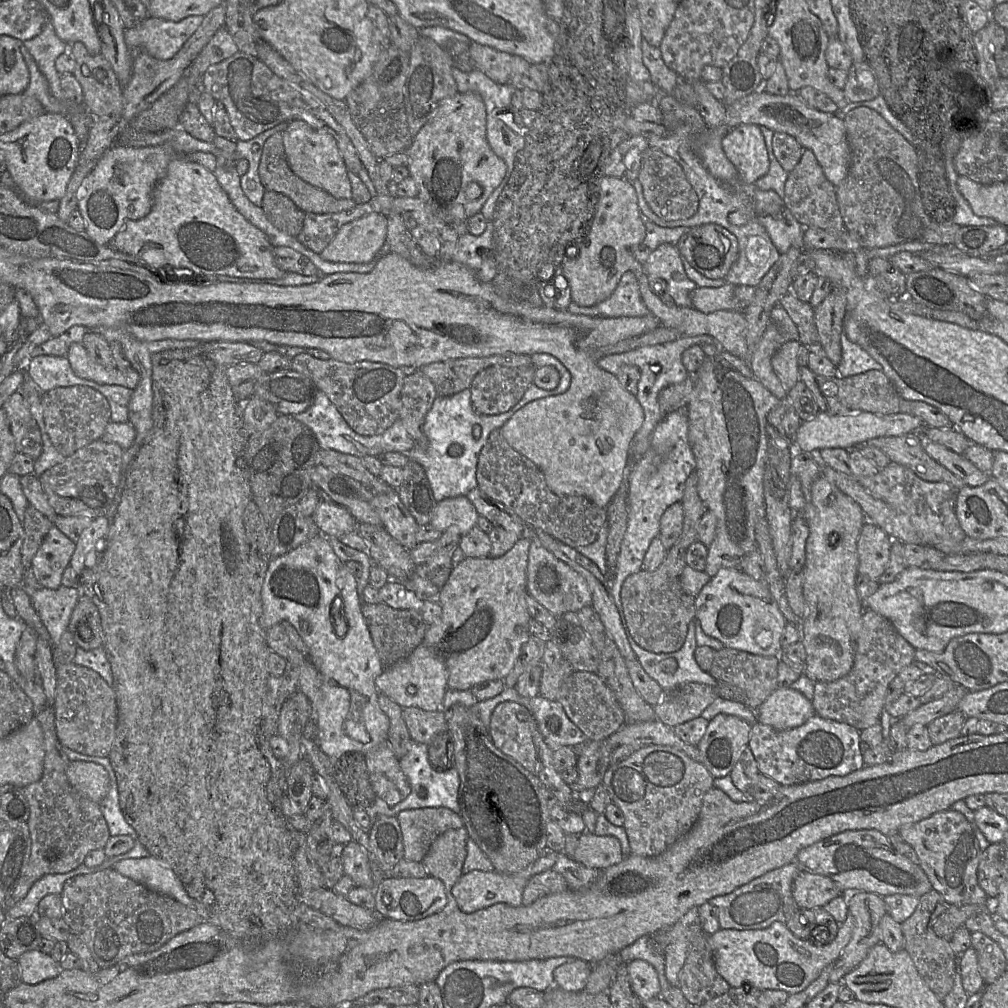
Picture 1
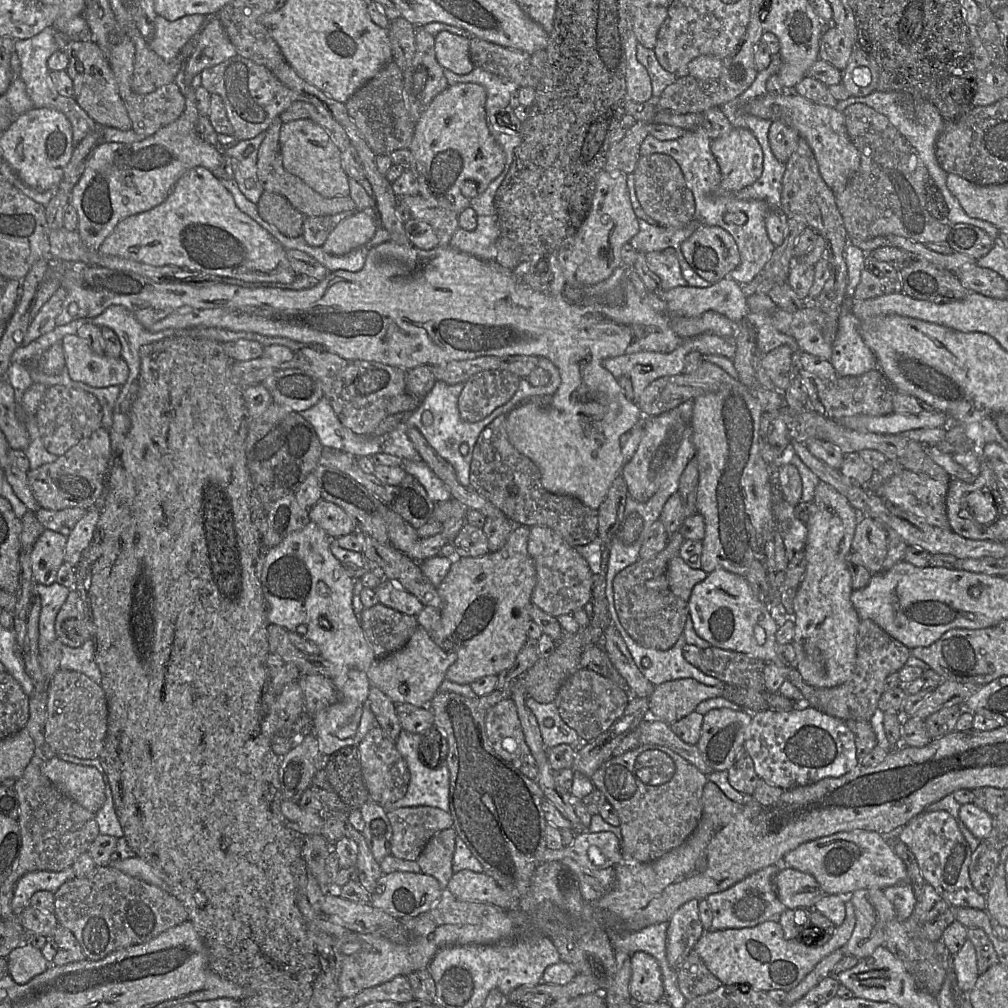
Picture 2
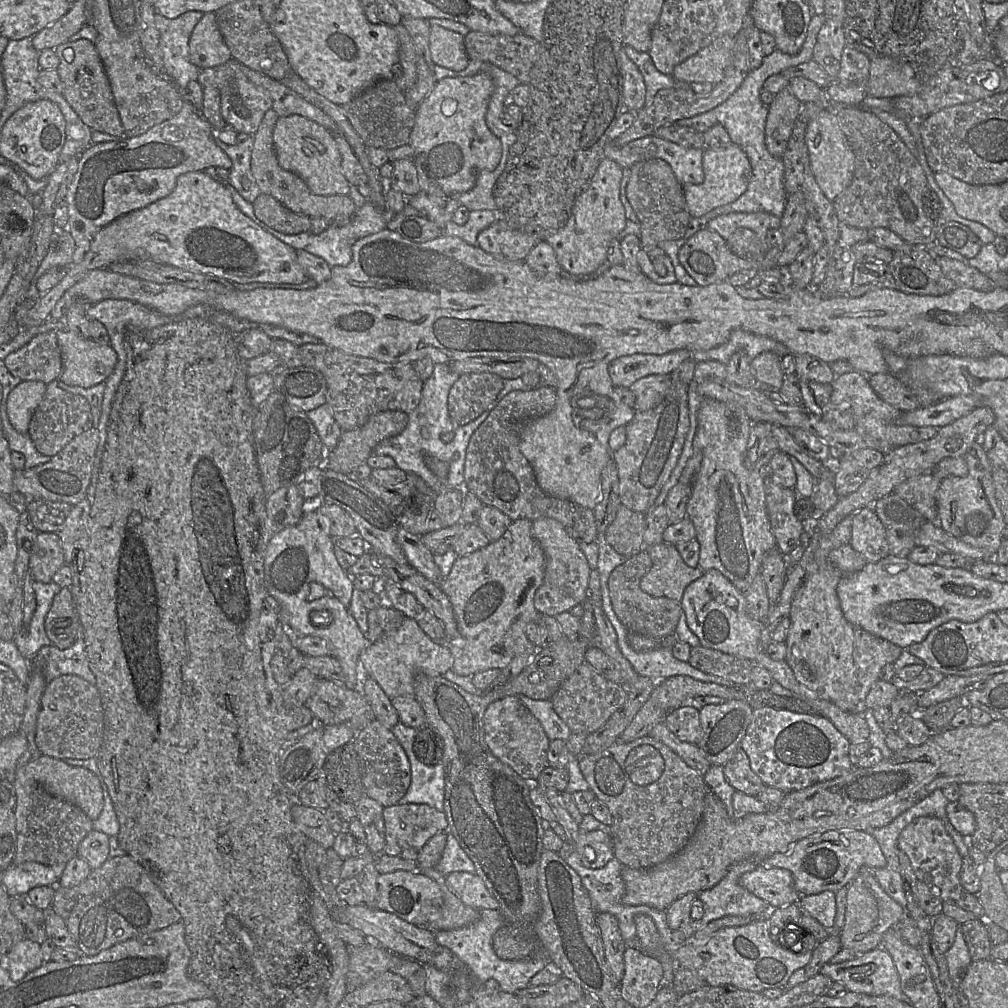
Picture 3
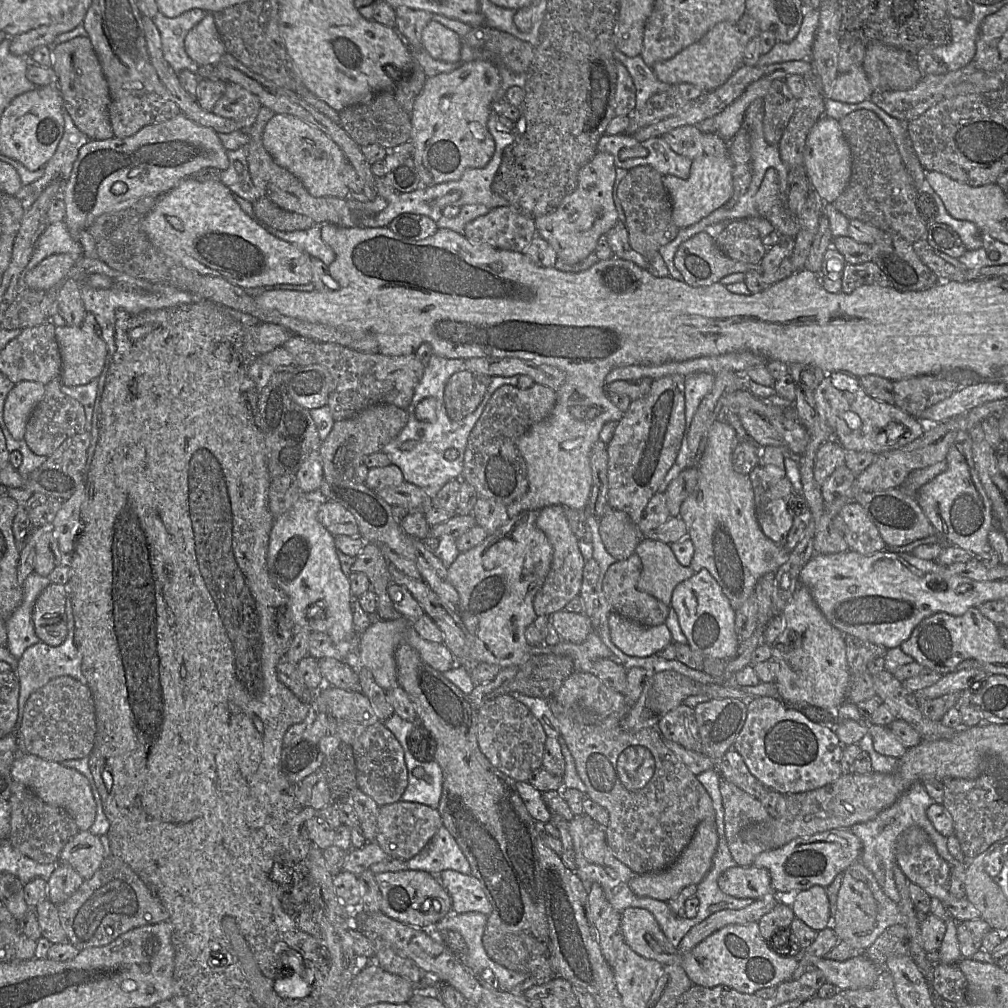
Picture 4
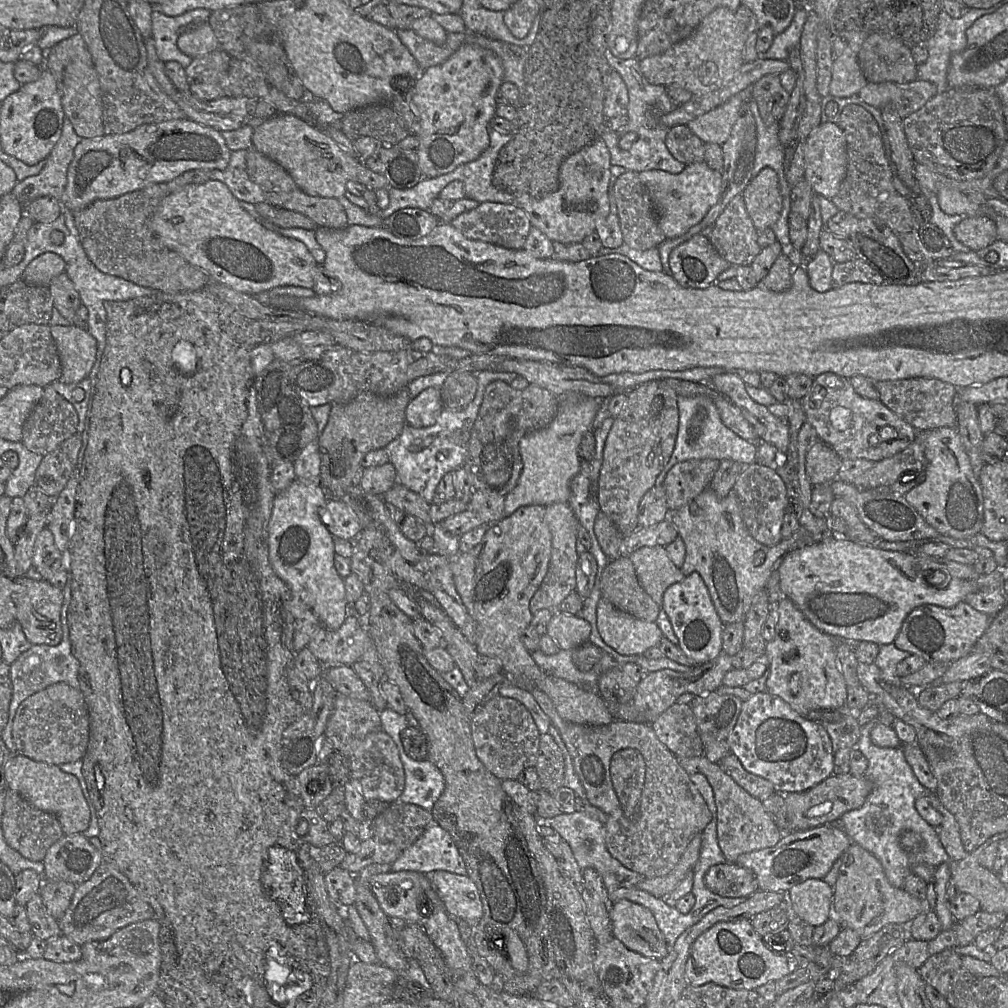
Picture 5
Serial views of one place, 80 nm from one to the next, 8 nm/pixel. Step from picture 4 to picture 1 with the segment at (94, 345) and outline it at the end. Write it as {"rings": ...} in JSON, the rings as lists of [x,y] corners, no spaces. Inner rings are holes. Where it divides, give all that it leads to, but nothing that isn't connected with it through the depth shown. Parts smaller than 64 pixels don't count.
{"rings":[[[83,343],[71,344],[66,358],[78,377],[99,384],[120,385],[133,390],[140,380],[139,373],[132,367],[127,370],[120,370],[117,367],[108,368],[97,363],[89,355]]]}

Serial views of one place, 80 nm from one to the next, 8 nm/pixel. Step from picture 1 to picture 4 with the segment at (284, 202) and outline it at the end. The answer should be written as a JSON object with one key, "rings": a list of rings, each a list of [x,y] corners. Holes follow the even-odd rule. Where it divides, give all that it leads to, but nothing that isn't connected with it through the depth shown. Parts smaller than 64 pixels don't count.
{"rings":[[[261,197],[252,204],[256,217],[275,230],[281,232],[302,231],[315,225],[311,218],[285,211],[265,197]]]}

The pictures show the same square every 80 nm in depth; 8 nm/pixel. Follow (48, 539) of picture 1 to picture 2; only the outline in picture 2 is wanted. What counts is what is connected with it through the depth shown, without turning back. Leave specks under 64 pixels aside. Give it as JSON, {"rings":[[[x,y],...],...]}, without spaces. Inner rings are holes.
{"rings":[[[45,529],[31,552],[32,576],[36,583],[51,585],[57,580],[57,572],[65,562],[67,536]]]}

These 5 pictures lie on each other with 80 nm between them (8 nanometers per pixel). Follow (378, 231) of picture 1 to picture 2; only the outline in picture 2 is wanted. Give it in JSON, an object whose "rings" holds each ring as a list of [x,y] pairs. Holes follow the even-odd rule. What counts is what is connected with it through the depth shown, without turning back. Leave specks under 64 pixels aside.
{"rings":[[[355,211],[329,234],[322,249],[330,255],[342,256],[354,249],[368,247],[379,222],[370,211]]]}

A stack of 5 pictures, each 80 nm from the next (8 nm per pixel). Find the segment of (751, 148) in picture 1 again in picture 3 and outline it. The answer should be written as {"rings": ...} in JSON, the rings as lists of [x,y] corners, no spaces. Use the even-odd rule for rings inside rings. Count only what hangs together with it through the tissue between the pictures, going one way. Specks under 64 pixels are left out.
{"rings":[[[731,142],[716,149],[706,148],[702,165],[704,181],[700,184],[683,186],[686,204],[692,218],[699,218],[715,208],[735,201],[747,190],[752,174],[747,154],[740,146]]]}

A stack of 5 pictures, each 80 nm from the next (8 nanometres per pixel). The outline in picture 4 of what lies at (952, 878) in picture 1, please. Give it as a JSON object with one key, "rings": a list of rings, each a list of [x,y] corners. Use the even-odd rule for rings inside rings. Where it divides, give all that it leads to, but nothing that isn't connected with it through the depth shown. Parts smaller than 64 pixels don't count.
{"rings":[[[911,827],[898,837],[896,863],[910,882],[917,883],[928,892],[931,898],[937,898],[944,903],[957,922],[981,918],[979,910],[966,896],[956,897],[951,893],[951,866],[937,853],[935,845],[923,829]]]}

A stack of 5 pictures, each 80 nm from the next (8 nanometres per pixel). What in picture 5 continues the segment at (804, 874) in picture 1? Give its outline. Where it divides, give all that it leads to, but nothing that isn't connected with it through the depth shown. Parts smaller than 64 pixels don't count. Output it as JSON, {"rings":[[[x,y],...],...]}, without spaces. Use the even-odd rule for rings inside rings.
{"rings":[[[735,862],[711,866],[704,880],[708,889],[723,897],[748,897],[759,890],[755,874]]]}

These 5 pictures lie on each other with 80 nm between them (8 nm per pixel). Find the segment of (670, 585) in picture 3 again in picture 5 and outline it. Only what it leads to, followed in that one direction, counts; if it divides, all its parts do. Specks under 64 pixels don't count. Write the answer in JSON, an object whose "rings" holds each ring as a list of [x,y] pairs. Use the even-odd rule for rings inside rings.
{"rings":[[[643,546],[632,552],[629,558],[640,586],[660,607],[665,590],[685,578],[663,546]]]}

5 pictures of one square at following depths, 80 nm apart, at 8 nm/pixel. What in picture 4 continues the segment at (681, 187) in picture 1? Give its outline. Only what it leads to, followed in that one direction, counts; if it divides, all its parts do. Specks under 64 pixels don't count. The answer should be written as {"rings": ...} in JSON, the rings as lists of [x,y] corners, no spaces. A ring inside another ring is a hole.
{"rings":[[[636,166],[629,169],[615,187],[630,247],[644,256],[659,252],[660,247],[674,240],[680,231],[672,220],[672,203],[662,178],[663,175],[651,166]]]}

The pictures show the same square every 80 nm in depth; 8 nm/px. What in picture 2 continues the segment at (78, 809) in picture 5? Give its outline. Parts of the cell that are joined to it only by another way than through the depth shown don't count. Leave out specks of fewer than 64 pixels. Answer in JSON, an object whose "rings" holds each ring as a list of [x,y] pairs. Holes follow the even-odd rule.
{"rings":[[[55,756],[42,764],[41,773],[60,792],[92,813],[97,813],[105,802],[103,777],[92,766],[70,763]]]}

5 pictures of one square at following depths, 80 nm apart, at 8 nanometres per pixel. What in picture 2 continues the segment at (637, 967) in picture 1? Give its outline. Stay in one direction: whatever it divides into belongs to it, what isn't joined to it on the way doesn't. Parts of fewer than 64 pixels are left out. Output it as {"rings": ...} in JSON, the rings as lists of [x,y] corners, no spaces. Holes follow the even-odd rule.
{"rings":[[[645,952],[630,955],[631,978],[629,992],[636,1005],[663,1000],[662,973],[657,960]]]}

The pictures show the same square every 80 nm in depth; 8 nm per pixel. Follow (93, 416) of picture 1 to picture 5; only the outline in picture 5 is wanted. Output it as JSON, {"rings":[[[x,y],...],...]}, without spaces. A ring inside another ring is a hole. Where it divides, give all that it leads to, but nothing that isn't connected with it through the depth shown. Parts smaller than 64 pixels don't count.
{"rings":[[[48,384],[24,423],[21,442],[29,451],[44,456],[77,433],[78,425],[74,406]]]}

